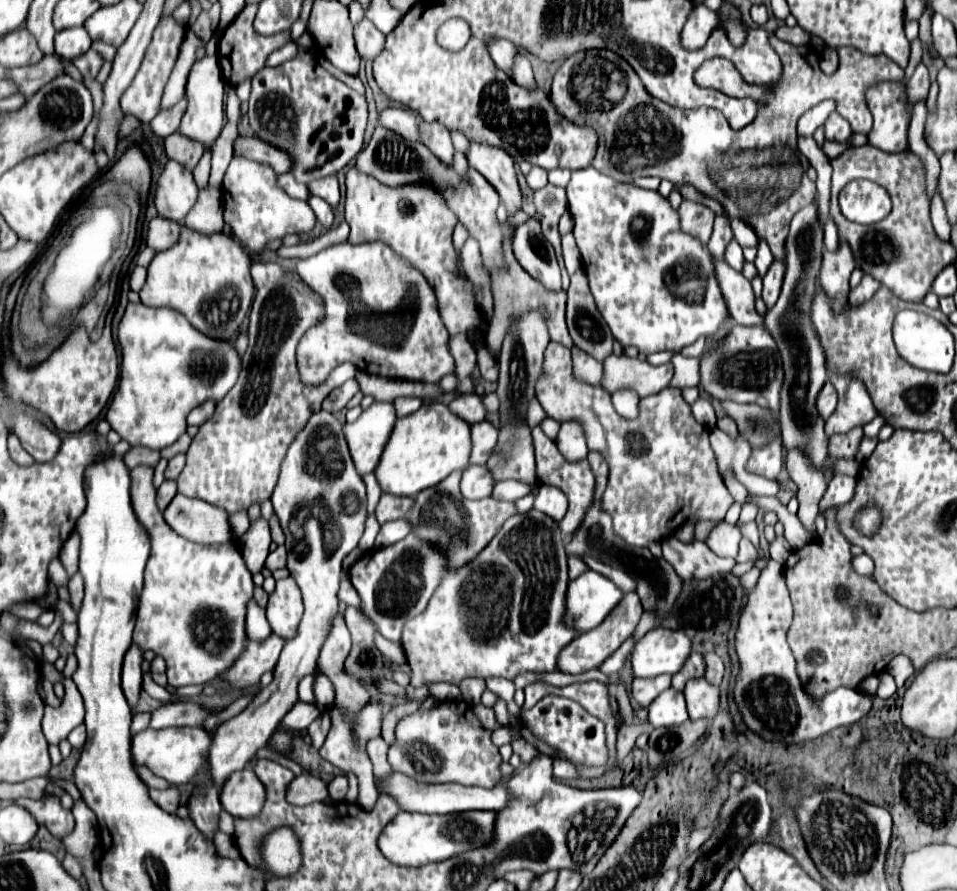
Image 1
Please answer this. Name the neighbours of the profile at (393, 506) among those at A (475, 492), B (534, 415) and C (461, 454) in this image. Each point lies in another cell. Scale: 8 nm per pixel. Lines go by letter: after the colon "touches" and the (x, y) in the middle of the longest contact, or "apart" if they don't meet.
A: apart
B: apart
C: touches (398, 495)

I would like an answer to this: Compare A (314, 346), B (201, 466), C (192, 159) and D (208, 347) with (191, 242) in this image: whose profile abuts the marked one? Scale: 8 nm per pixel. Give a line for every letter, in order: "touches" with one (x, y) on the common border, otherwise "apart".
A: apart
B: touches (254, 290)
C: apart
D: touches (187, 320)

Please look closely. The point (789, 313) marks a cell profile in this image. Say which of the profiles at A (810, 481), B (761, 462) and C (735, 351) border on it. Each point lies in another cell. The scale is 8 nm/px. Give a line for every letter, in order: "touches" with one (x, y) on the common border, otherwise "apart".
A: touches (805, 455)
B: touches (781, 444)
C: touches (782, 363)

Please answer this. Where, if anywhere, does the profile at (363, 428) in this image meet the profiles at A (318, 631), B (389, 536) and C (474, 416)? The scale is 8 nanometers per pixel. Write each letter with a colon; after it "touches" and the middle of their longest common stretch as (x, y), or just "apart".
A: touches (348, 450)
B: apart
C: apart

